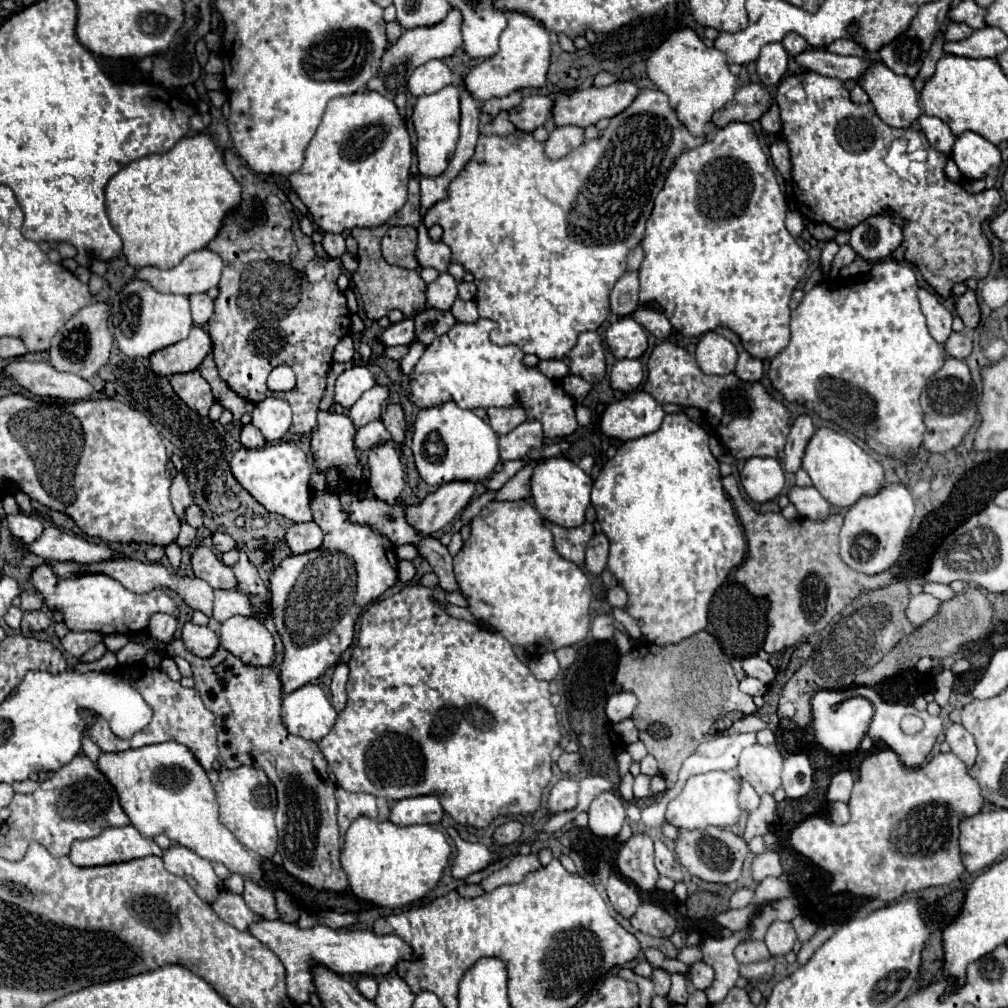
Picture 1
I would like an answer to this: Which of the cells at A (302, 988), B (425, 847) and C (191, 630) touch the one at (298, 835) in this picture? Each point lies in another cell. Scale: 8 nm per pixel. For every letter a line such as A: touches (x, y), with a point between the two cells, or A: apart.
A: apart
B: touches (341, 864)
C: touches (194, 653)

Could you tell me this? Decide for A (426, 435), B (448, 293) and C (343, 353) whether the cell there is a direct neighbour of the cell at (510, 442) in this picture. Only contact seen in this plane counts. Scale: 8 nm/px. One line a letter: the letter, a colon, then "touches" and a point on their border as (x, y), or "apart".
A: touches (498, 449)
B: apart
C: apart

